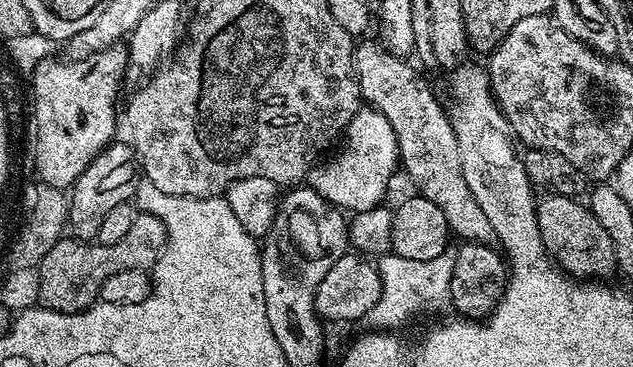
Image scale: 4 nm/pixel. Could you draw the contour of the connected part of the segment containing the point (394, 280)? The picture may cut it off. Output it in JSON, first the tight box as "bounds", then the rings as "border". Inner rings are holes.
{"bounds":[372,253,453,329],"border":[[[393,253],[381,256],[376,266],[382,278],[382,296],[376,301],[372,312],[373,326],[378,329],[398,329],[417,311],[425,309],[429,303],[438,303],[449,296],[449,282],[452,279],[453,254],[447,253],[432,257],[430,261],[408,261],[408,257],[400,257]]]}

